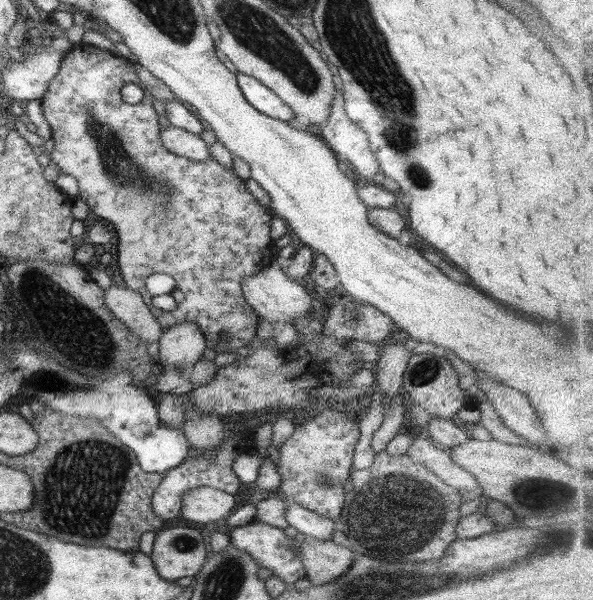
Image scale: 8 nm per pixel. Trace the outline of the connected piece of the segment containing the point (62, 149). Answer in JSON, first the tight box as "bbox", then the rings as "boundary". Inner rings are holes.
{"bbox":[40,44,275,354],"boundary":[[[74,44],[74,46],[65,52],[62,62],[59,64],[57,73],[50,81],[46,92],[42,95],[40,103],[46,122],[51,128],[51,137],[54,140],[53,149],[51,153],[47,154],[50,159],[50,163],[56,166],[60,173],[68,174],[72,178],[76,179],[78,197],[86,203],[89,210],[96,216],[103,218],[106,222],[110,222],[116,232],[117,246],[116,246],[116,262],[118,264],[118,270],[124,286],[132,292],[137,292],[144,305],[150,308],[150,313],[154,316],[156,323],[160,326],[162,332],[166,329],[178,325],[178,323],[190,322],[196,324],[198,331],[202,333],[206,341],[206,348],[214,350],[217,354],[232,352],[236,354],[238,348],[242,348],[248,344],[253,344],[252,339],[256,335],[256,329],[258,328],[259,317],[252,311],[252,308],[246,304],[242,296],[241,280],[245,276],[254,276],[257,272],[260,272],[264,268],[268,268],[275,261],[274,251],[272,250],[273,239],[268,238],[268,230],[270,230],[271,215],[268,208],[260,206],[244,187],[244,181],[236,177],[234,172],[224,169],[217,161],[212,157],[205,158],[203,162],[194,162],[193,160],[176,156],[171,152],[168,152],[161,143],[159,135],[160,126],[158,125],[158,117],[154,108],[152,107],[151,95],[144,91],[144,95],[138,104],[130,105],[122,101],[120,97],[120,88],[125,84],[132,83],[140,86],[141,82],[136,74],[136,71],[132,69],[131,63],[112,53],[105,50],[96,49],[86,44]],[[162,273],[168,274],[174,278],[176,282],[175,288],[182,291],[184,299],[180,304],[177,304],[177,308],[171,312],[162,312],[160,310],[151,308],[151,296],[148,296],[148,292],[144,288],[144,279],[150,274]],[[220,334],[226,334],[224,344],[220,343]]]}

